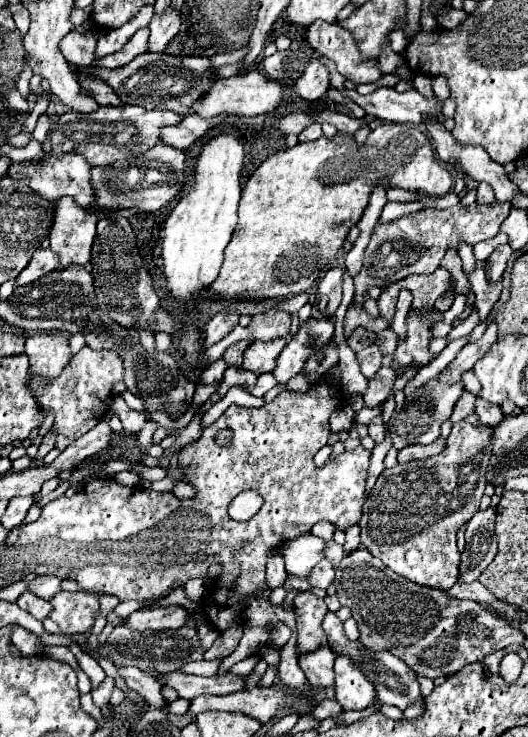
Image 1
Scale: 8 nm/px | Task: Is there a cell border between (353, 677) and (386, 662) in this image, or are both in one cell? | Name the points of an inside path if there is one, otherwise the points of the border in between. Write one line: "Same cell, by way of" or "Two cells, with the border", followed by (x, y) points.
Two cells, with the border (336, 655), (344, 655), (344, 657), (351, 657), (355, 660), (360, 669), (365, 673), (365, 676), (372, 682), (372, 685), (375, 685), (378, 703)

